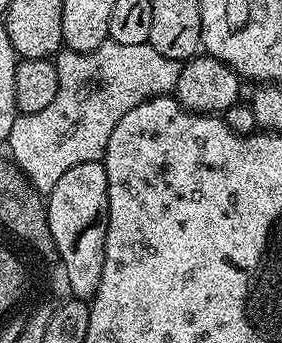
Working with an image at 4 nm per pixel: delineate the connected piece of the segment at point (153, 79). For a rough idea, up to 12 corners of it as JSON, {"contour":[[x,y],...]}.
{"contour":[[149,43],[61,50],[32,125],[52,177],[101,162],[134,105],[172,95],[181,60]]}

